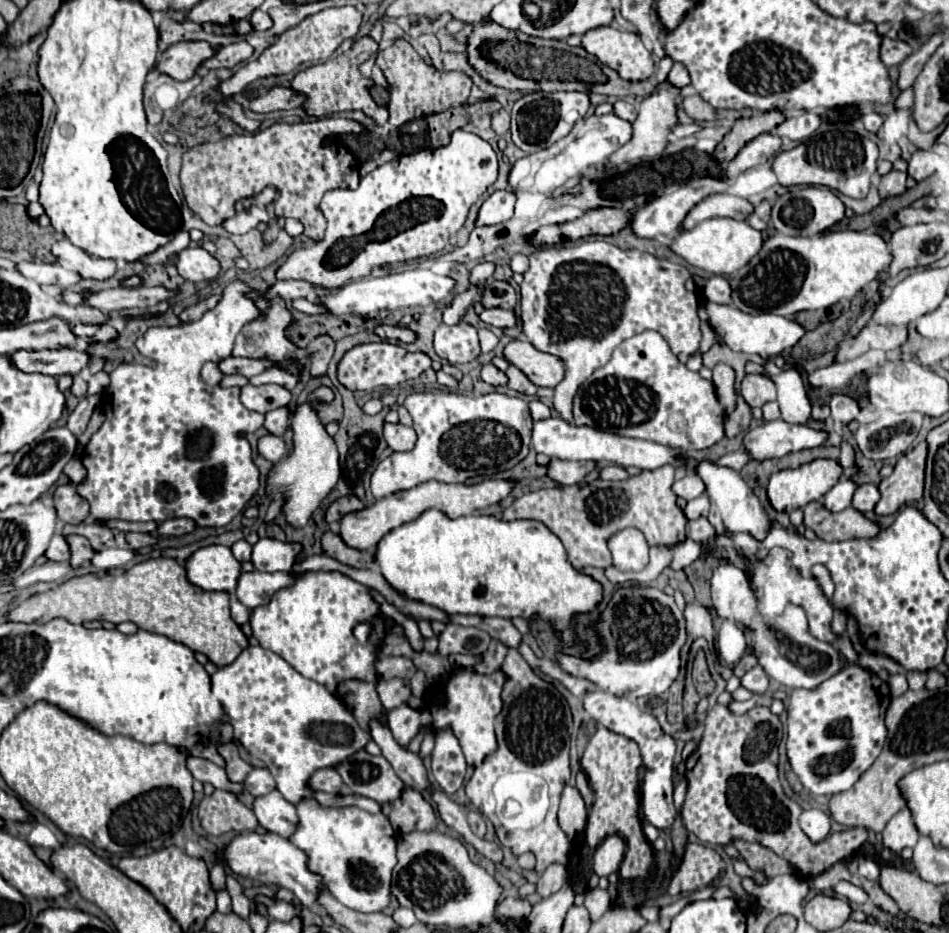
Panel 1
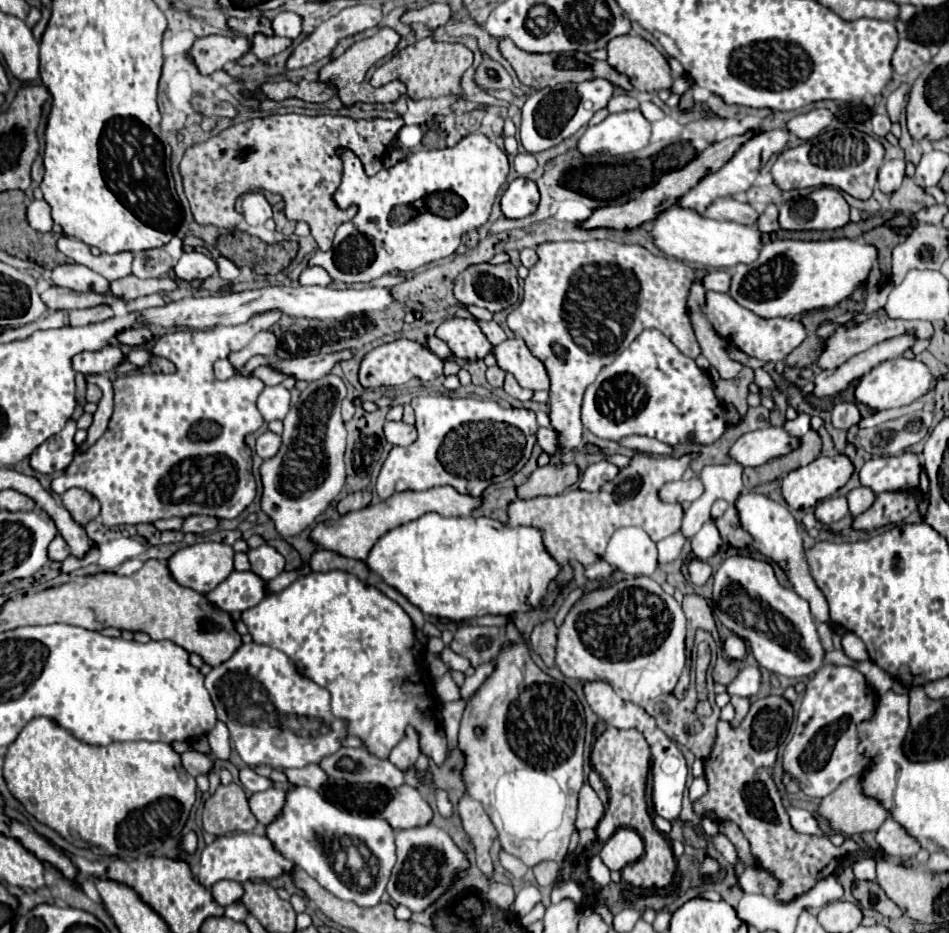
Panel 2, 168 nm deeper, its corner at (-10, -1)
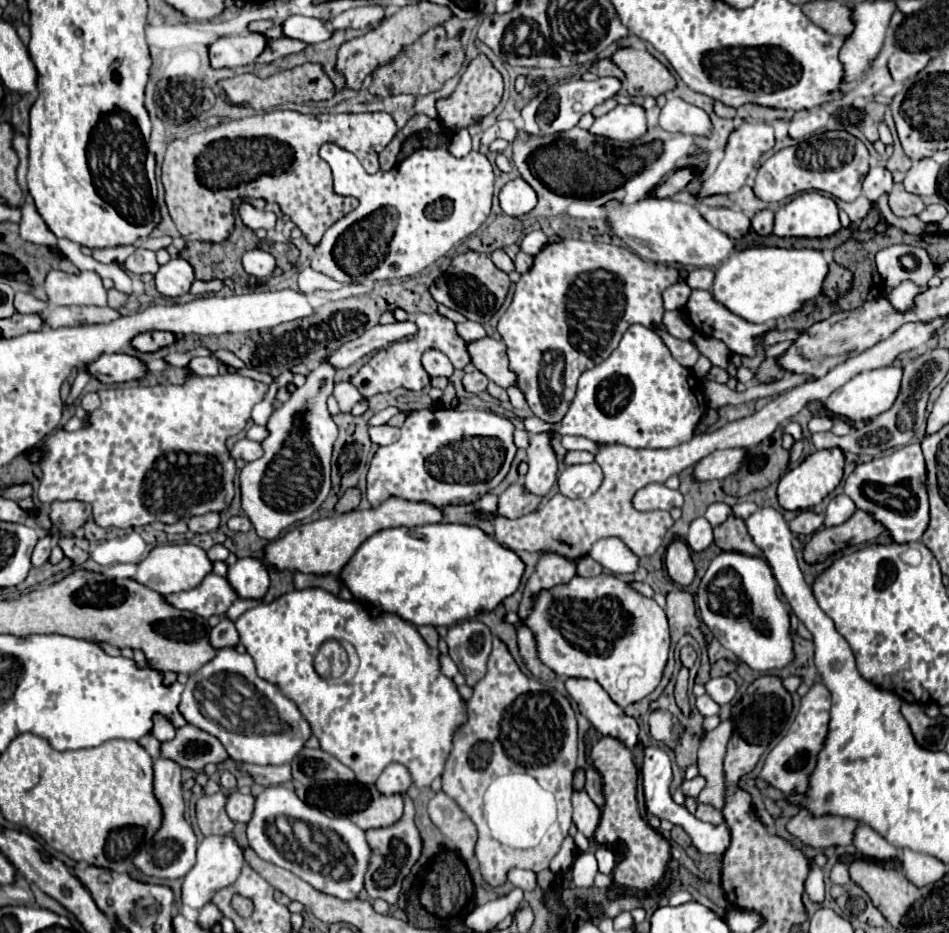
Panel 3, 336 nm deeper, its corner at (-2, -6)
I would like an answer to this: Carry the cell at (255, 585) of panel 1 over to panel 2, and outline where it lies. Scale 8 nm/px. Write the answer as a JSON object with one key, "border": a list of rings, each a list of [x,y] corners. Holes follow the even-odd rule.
{"border":[[[232,571],[228,581],[222,581],[212,593],[206,593],[208,601],[226,613],[244,611],[258,605],[264,599],[266,583],[252,571]]]}

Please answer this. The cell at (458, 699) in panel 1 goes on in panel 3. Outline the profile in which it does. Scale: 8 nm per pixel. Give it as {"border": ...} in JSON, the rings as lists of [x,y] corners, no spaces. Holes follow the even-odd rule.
{"border":[[[398,762],[388,764],[380,774],[380,778],[376,780],[376,786],[382,794],[402,794],[408,790],[410,784],[412,784],[412,778],[408,768]]]}

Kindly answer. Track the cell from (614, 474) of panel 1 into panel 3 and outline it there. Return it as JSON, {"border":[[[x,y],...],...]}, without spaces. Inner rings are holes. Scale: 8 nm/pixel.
{"border":[[[596,462],[568,466],[560,478],[560,492],[568,498],[590,498],[602,484],[602,470]]]}

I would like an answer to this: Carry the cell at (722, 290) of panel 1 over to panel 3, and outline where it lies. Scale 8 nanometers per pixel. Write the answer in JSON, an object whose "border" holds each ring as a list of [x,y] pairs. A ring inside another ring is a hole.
{"border":[[[696,268],[688,274],[686,284],[692,290],[712,290],[714,284],[714,270],[712,268]]]}

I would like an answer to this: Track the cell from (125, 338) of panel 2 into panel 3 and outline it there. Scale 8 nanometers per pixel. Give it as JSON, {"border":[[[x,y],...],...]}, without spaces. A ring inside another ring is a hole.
{"border":[[[148,332],[148,334],[138,334],[134,340],[132,340],[132,346],[138,350],[138,352],[156,352],[160,350],[162,346],[168,346],[174,342],[174,336],[172,334],[164,334],[164,332]]]}

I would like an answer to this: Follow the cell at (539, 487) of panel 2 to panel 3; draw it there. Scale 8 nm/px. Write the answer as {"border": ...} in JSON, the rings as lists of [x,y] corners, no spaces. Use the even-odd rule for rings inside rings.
{"border":[[[516,482],[508,486],[498,500],[498,514],[506,518],[520,518],[532,510],[538,508],[542,502],[542,496],[536,496],[524,488],[524,484]]]}

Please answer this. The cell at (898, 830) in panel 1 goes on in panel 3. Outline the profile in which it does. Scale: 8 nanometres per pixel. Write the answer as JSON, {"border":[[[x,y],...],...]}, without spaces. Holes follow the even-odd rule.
{"border":[[[862,824],[860,830],[854,834],[854,846],[862,856],[874,858],[874,860],[888,860],[898,856],[898,848],[894,848],[890,842],[886,842],[876,830]]]}

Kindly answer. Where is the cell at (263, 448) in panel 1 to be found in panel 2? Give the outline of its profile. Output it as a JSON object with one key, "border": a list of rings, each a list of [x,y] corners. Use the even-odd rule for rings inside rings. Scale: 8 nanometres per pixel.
{"border":[[[266,431],[256,439],[256,455],[260,455],[262,459],[274,457],[278,449],[280,449],[280,437],[272,431]]]}

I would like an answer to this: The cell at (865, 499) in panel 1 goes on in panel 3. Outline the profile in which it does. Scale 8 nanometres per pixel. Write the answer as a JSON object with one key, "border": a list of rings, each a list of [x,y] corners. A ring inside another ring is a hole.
{"border":[[[838,494],[826,508],[826,526],[838,526],[856,512],[856,504],[846,494]]]}

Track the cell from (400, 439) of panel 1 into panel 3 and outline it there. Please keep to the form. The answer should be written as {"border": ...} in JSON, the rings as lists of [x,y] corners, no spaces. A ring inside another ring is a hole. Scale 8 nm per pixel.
{"border":[[[388,424],[370,428],[370,440],[378,446],[394,444],[398,438],[400,438],[400,428],[394,428],[394,426],[388,426]]]}

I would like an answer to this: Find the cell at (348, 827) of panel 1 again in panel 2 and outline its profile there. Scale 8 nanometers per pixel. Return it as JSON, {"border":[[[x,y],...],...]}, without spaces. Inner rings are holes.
{"border":[[[294,787],[292,791],[286,791],[286,801],[284,801],[284,813],[272,821],[272,825],[266,827],[266,837],[276,845],[276,851],[284,853],[290,861],[294,861],[298,867],[302,867],[308,875],[312,875],[324,889],[328,889],[332,895],[344,899],[344,901],[354,901],[360,907],[372,907],[380,903],[382,893],[386,891],[386,883],[390,877],[390,871],[396,863],[396,853],[394,853],[394,829],[380,817],[362,817],[354,815],[348,811],[342,811],[328,803],[326,799],[320,797],[318,791],[308,789],[308,787]],[[335,835],[342,837],[348,835],[351,839],[357,837],[366,843],[368,849],[380,861],[380,873],[376,875],[376,885],[364,893],[356,893],[354,889],[348,889],[348,885],[340,878],[332,868],[332,863],[326,855],[323,840],[332,840]]]}

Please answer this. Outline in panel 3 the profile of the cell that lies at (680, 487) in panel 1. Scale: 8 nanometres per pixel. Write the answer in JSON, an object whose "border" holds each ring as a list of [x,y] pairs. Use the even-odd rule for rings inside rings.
{"border":[[[648,484],[636,492],[632,504],[638,510],[670,510],[674,506],[682,506],[684,498],[678,490],[670,490],[664,484]]]}

